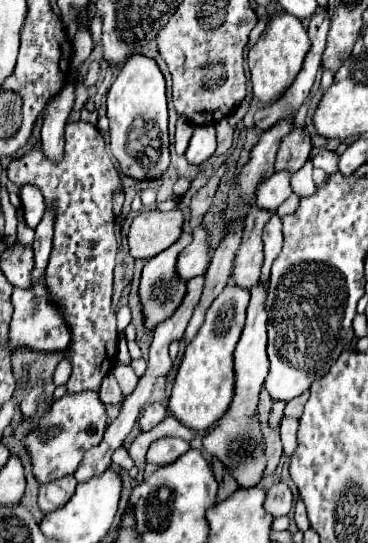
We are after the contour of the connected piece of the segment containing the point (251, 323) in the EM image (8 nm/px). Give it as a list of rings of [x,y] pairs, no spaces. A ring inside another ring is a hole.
[[[257,283],[257,287],[253,287],[253,291],[251,291],[251,303],[247,307],[247,321],[245,321],[243,335],[235,349],[235,397],[233,397],[233,403],[229,407],[229,411],[217,421],[217,425],[203,439],[203,447],[211,455],[219,457],[225,463],[225,467],[231,471],[231,475],[237,479],[237,483],[241,487],[257,485],[261,481],[261,473],[265,469],[261,439],[245,439],[245,437],[261,437],[255,413],[257,413],[259,389],[269,371],[267,309],[265,309],[267,287],[269,287],[267,283]]]

